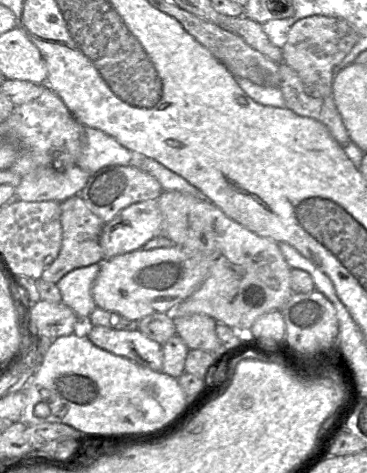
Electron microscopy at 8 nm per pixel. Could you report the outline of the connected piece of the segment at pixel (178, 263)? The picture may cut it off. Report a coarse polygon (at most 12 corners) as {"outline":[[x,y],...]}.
{"outline":[[174,245],[101,262],[97,307],[140,321],[205,280],[210,258]]}

